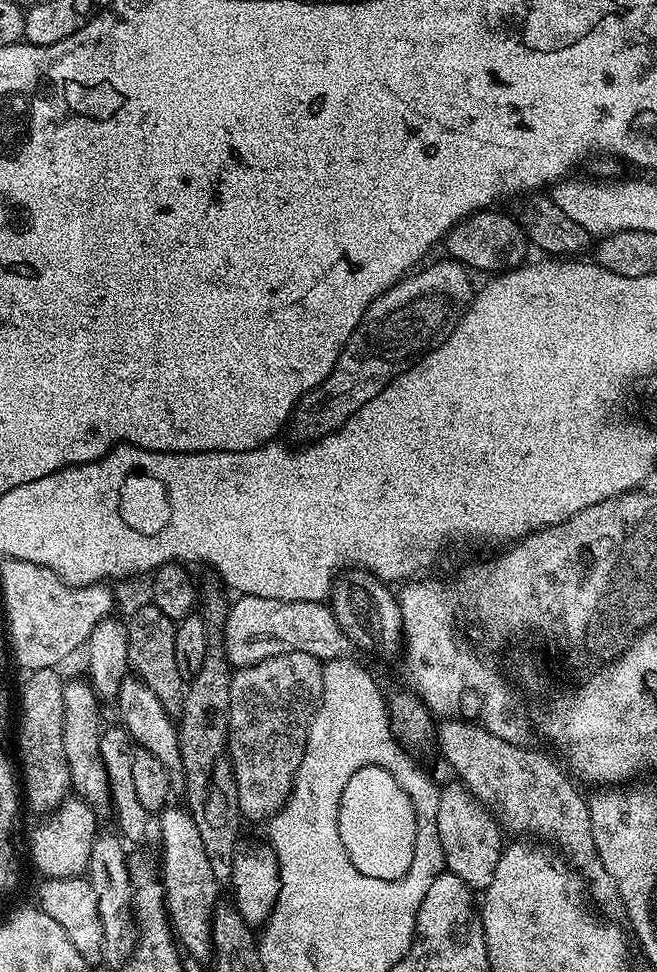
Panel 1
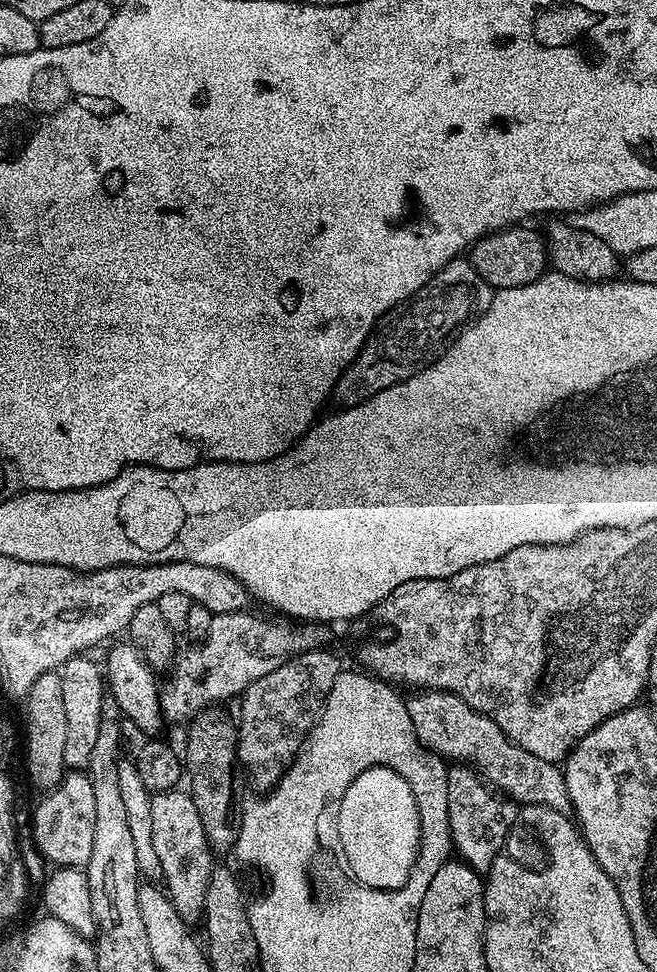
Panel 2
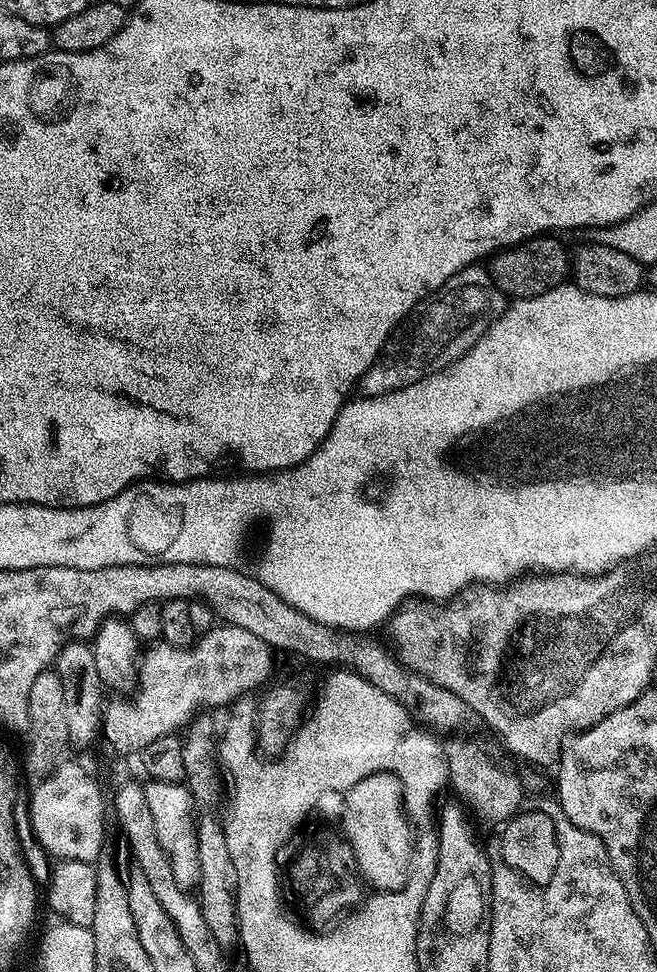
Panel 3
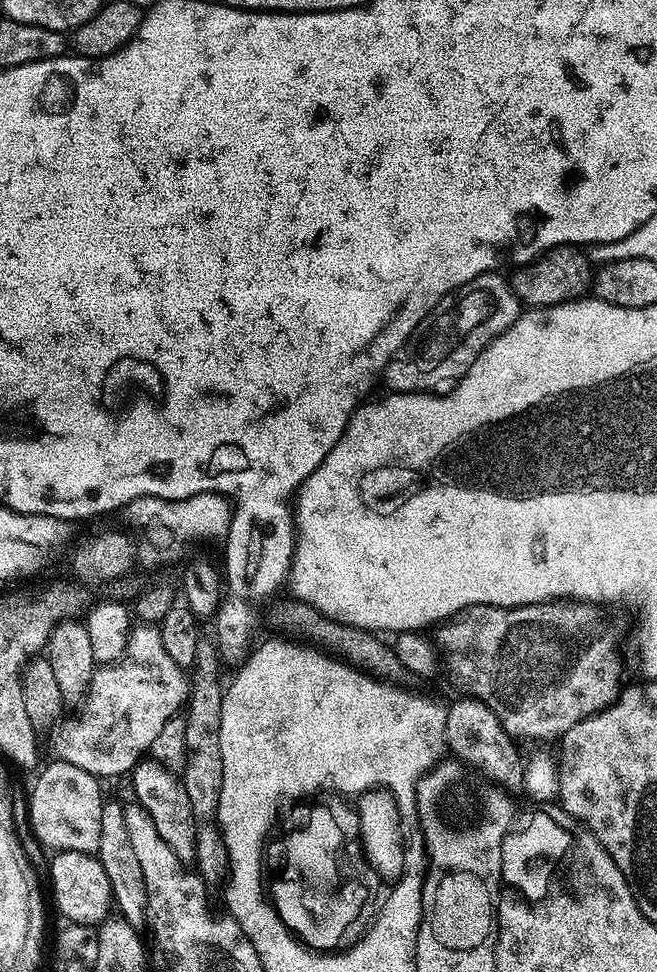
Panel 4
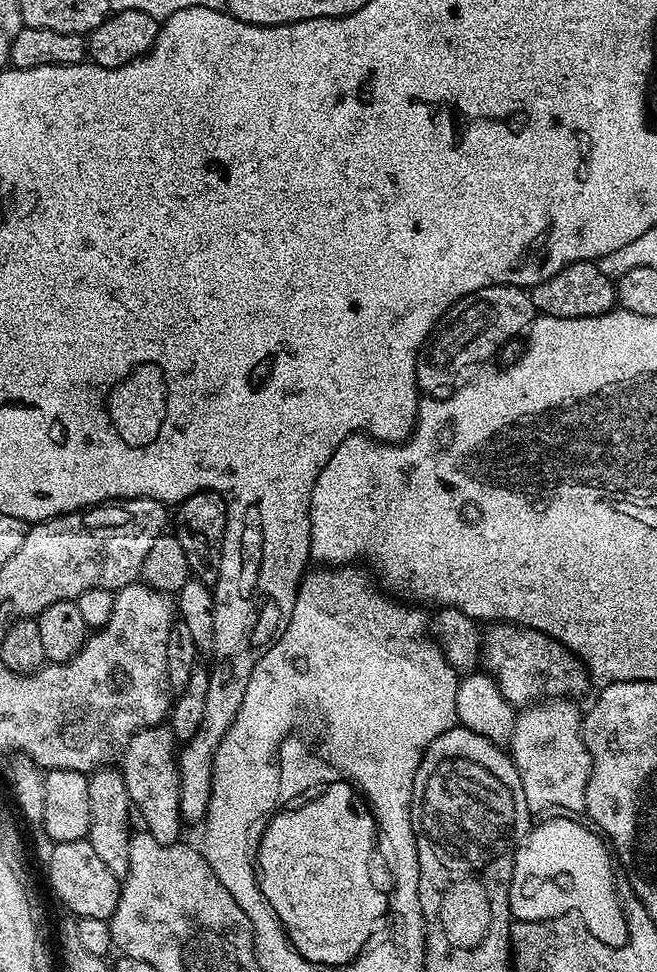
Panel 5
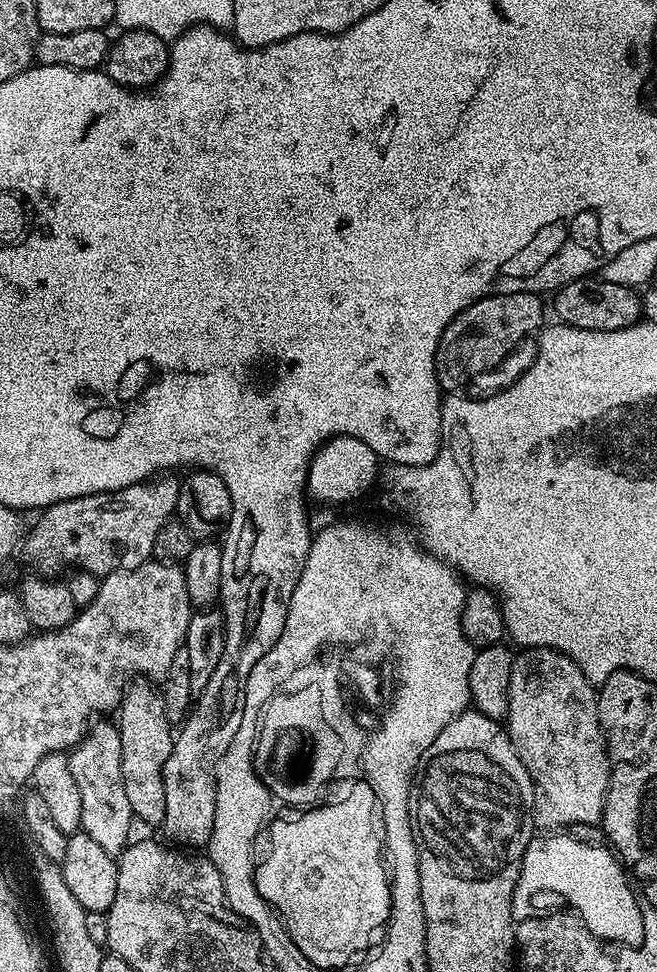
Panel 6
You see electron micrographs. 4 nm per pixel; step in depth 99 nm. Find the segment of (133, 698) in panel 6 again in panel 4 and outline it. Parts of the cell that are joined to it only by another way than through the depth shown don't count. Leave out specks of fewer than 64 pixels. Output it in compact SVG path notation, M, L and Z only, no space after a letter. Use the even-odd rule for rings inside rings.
M153 758L141 759L132 769L130 779L132 792L136 795L133 796L135 803L142 805L146 814L150 814L158 834L162 834L162 842L166 842L166 846L170 846L170 850L174 850L180 860L191 861L196 854L198 817L190 794L186 794L183 779Z

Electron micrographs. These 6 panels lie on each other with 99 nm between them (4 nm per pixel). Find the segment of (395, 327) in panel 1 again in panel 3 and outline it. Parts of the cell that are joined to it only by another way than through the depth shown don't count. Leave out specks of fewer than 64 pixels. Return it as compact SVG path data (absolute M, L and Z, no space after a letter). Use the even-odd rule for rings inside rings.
M473 266L464 268L454 278L444 283L444 287L438 292L432 293L410 317L410 322L405 323L393 335L392 339L384 345L380 356L372 365L370 370L360 380L359 391L365 396L381 396L387 392L397 392L414 382L424 380L430 374L442 371L450 367L458 358L462 358L486 334L488 327L504 313L506 297L504 292L497 286L491 271L484 266Z

